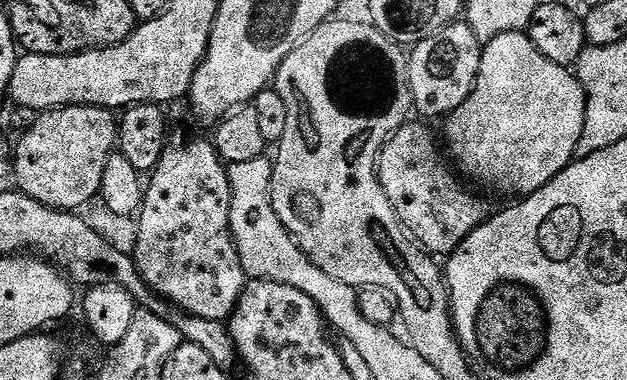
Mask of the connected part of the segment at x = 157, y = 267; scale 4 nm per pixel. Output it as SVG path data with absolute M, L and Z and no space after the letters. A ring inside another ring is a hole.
M212 139L185 140L182 144L175 144L166 147L163 158L151 173L153 181L148 181L145 200L141 203L140 213L135 220L137 245L131 248L131 255L147 286L158 296L179 306L187 314L228 321L247 283L245 267L241 264L231 230L233 191L229 181L229 169ZM193 232L205 232L205 253L201 256L202 262L205 263L201 268L201 276L205 279L205 292L201 292L201 280L193 269Z

